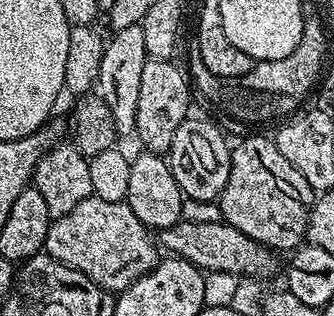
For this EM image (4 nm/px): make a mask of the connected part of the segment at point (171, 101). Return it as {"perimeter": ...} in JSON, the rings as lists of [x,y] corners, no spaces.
{"perimeter":[[[148,57],[147,63],[142,69],[141,75],[141,92],[138,93],[137,112],[136,112],[136,128],[135,134],[137,138],[143,141],[142,149],[152,154],[166,155],[173,144],[173,136],[177,133],[183,121],[189,118],[187,109],[191,106],[191,88],[192,83],[189,81],[188,75],[185,73],[184,67],[181,65],[174,66],[174,61],[166,58]]]}

